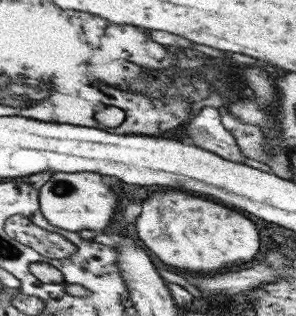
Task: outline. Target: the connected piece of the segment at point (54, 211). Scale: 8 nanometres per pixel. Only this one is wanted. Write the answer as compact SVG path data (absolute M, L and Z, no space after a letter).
M88 171L82 173L54 173L39 187L39 210L44 219L53 226L69 232L90 229L101 233L111 227L114 213L118 211L118 194L102 184L100 175Z

